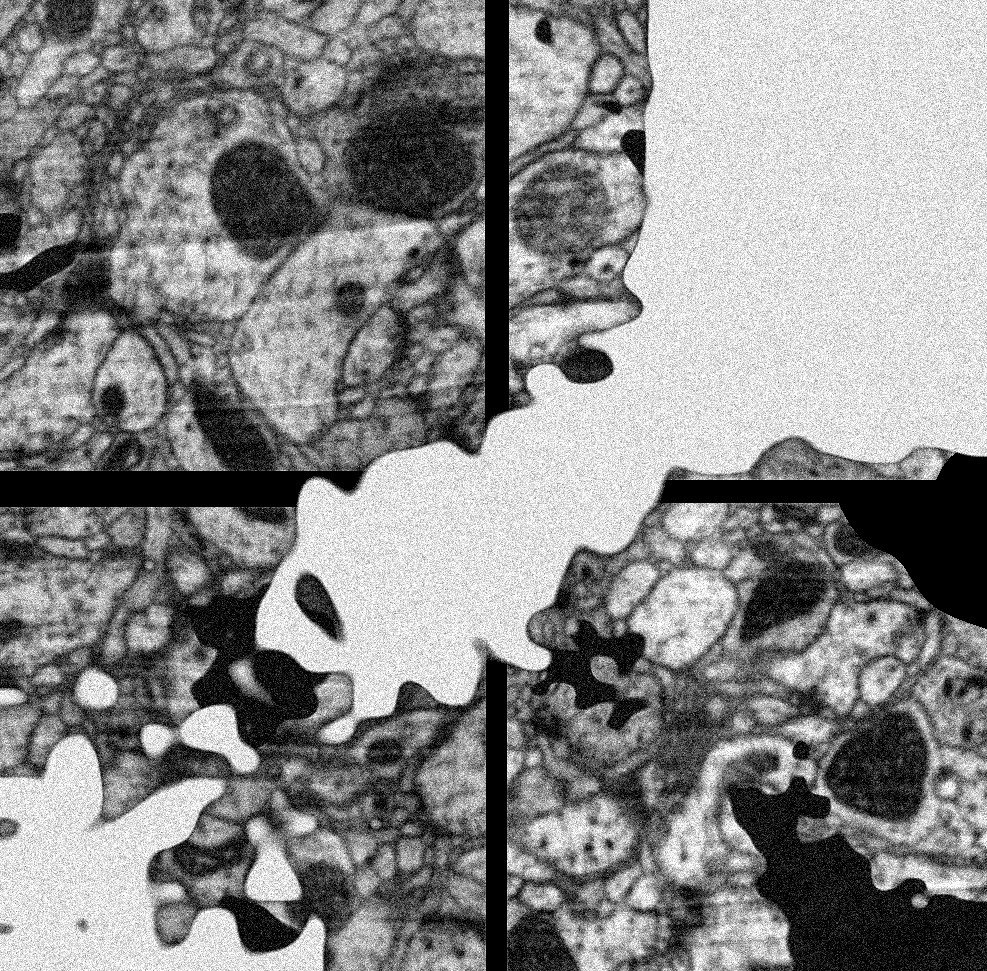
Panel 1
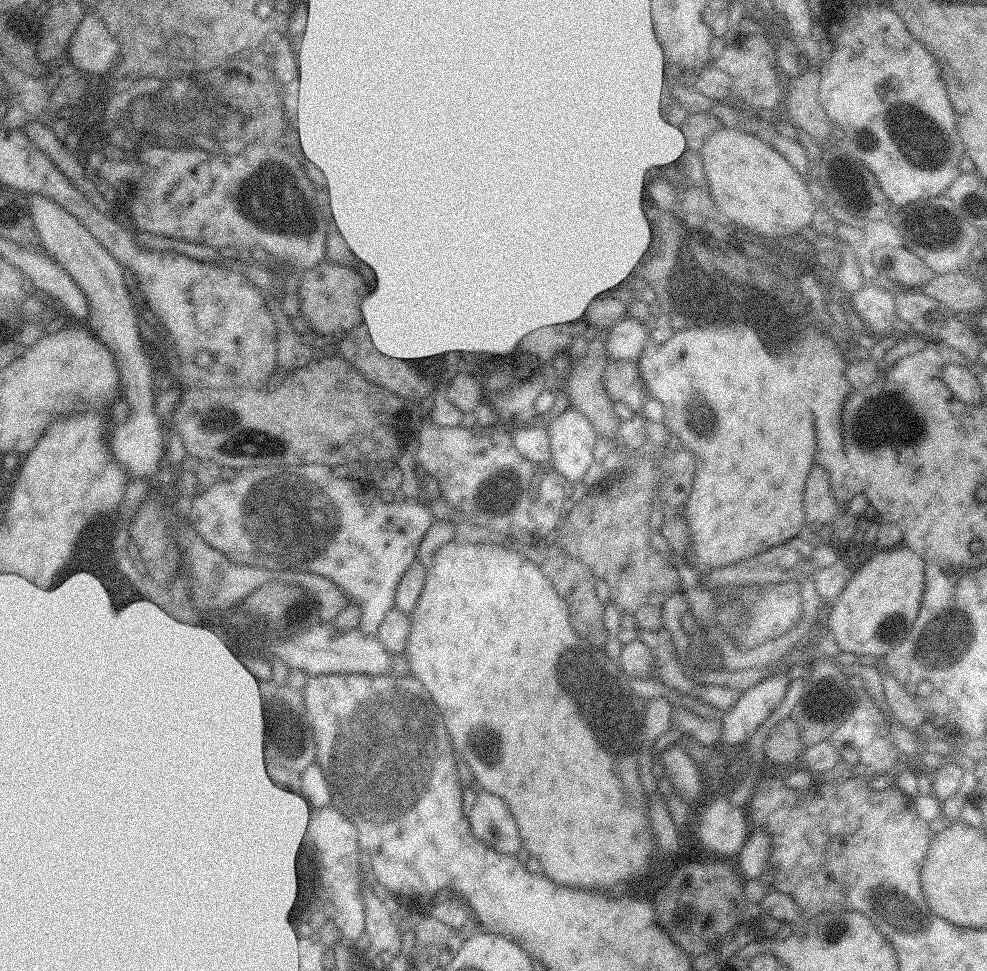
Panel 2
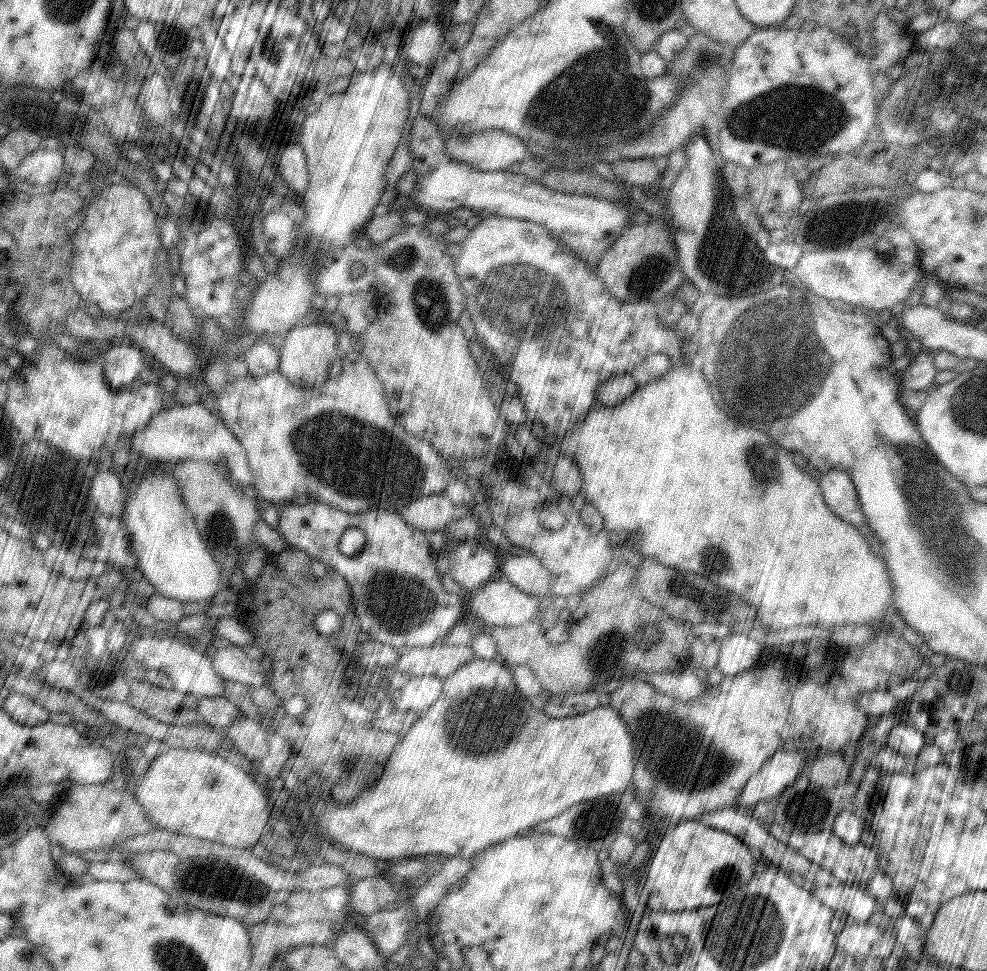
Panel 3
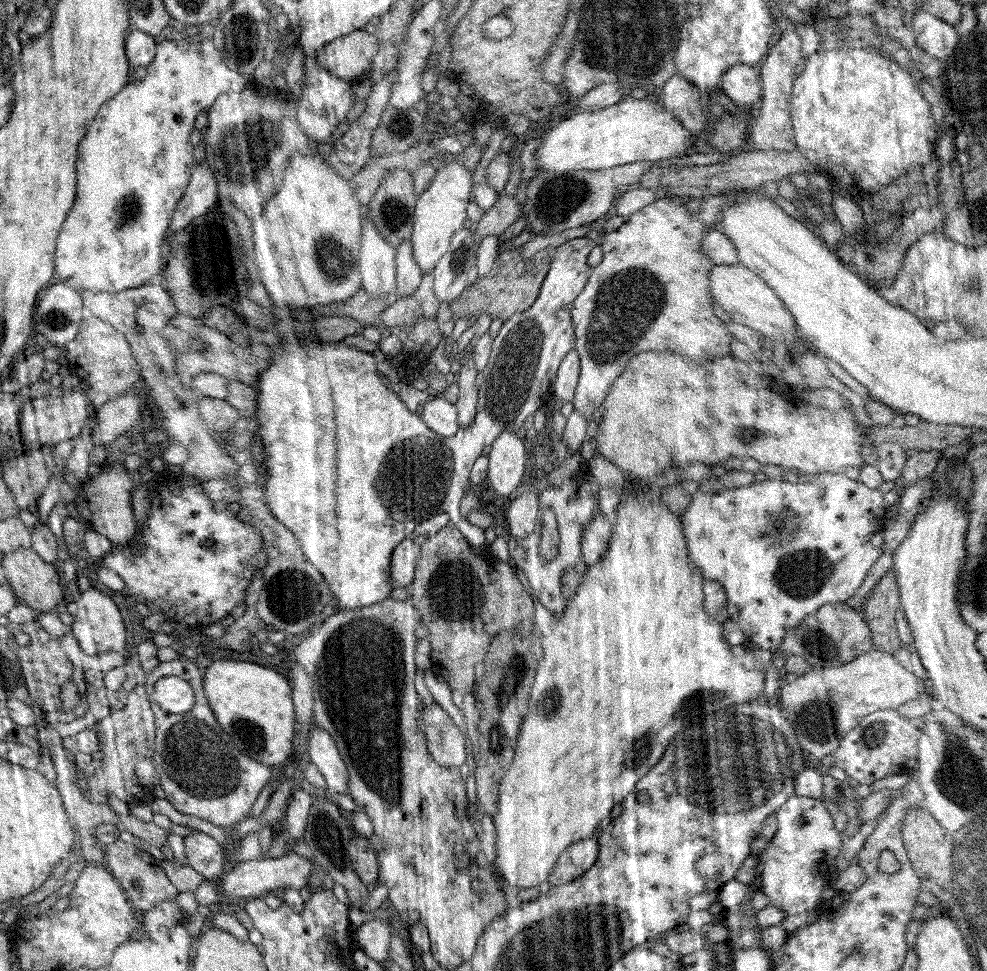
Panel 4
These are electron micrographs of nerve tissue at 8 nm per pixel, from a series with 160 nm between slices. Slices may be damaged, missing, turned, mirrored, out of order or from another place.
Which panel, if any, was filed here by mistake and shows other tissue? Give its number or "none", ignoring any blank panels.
none

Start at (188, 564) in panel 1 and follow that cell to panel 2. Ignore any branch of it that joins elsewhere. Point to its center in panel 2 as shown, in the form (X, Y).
(756, 703)

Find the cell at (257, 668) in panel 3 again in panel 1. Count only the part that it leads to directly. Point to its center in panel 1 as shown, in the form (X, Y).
(634, 583)

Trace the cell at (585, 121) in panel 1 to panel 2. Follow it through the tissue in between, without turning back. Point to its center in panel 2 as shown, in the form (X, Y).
(393, 633)

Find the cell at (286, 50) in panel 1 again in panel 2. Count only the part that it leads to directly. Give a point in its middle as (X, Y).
(961, 293)

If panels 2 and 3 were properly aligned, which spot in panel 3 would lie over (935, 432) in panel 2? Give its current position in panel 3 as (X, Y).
(506, 915)

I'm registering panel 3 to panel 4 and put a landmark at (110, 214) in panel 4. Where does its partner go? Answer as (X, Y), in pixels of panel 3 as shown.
(166, 962)

